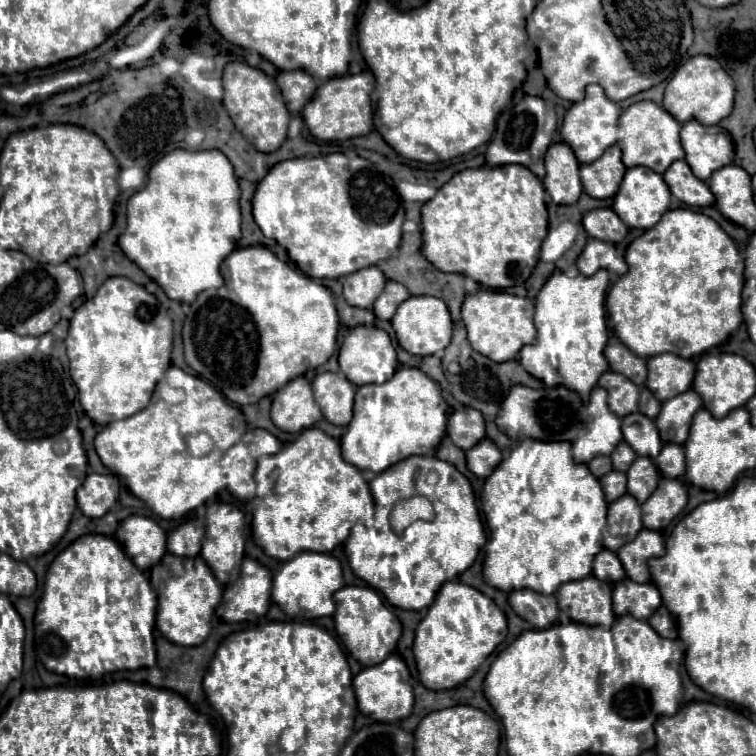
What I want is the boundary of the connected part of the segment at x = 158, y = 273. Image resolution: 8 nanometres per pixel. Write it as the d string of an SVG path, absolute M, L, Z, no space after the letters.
M174 149L156 161L148 171L148 183L136 191L128 201L128 227L118 243L128 259L132 259L148 277L158 281L170 299L192 303L204 289L218 289L224 285L220 263L228 257L240 239L240 189L234 169L226 155L218 149L212 151L186 151Z

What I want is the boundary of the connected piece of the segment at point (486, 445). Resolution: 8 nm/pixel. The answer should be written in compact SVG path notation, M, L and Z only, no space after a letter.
M482 439L478 445L474 445L474 449L466 451L466 459L468 459L468 469L474 475L488 477L498 465L498 461L502 461L502 453L492 439Z

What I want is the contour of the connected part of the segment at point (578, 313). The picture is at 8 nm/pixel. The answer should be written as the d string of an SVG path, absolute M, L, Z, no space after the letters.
M554 271L536 295L534 325L538 331L536 343L524 345L520 351L520 365L546 387L566 387L580 395L582 403L588 403L590 391L596 387L598 377L608 371L604 347L608 341L606 333L606 311L604 299L608 289L608 271L584 277L568 277L564 271Z

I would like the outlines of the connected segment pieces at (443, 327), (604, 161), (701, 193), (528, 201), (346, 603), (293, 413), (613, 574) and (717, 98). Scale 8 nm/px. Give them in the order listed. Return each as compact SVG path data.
M418 295L418 297L408 297L396 311L392 319L392 327L396 331L396 339L400 347L404 347L412 355L434 355L438 351L444 351L450 343L452 335L452 321L448 307L442 299L438 297L428 297L428 295Z
M612 145L596 161L582 165L580 179L584 191L596 199L608 199L618 191L618 185L626 173L618 145Z
M684 159L670 165L670 169L664 173L664 181L670 187L670 193L686 205L706 207L714 203L714 195L710 193L708 183L698 179Z
M484 165L460 171L422 205L424 257L442 271L468 275L490 289L524 283L538 263L546 233L544 185L524 165Z
M354 585L342 587L338 589L338 593L334 593L334 603L336 603L336 615L334 615L336 633L356 661L360 661L364 667L378 665L390 653L394 653L396 641L400 639L402 633L402 625L374 589L354 587Z
M296 377L294 381L278 389L272 399L270 417L278 429L288 433L308 429L322 419L322 411L314 401L312 387L306 377Z
M602 549L598 553L598 557L594 559L594 577L602 579L602 581L610 581L610 583L618 583L626 577L622 563L614 551Z
M694 55L684 65L678 67L674 77L668 81L664 91L662 107L680 123L698 119L702 125L718 125L724 117L732 113L734 107L734 81L724 71L724 67L710 55Z

